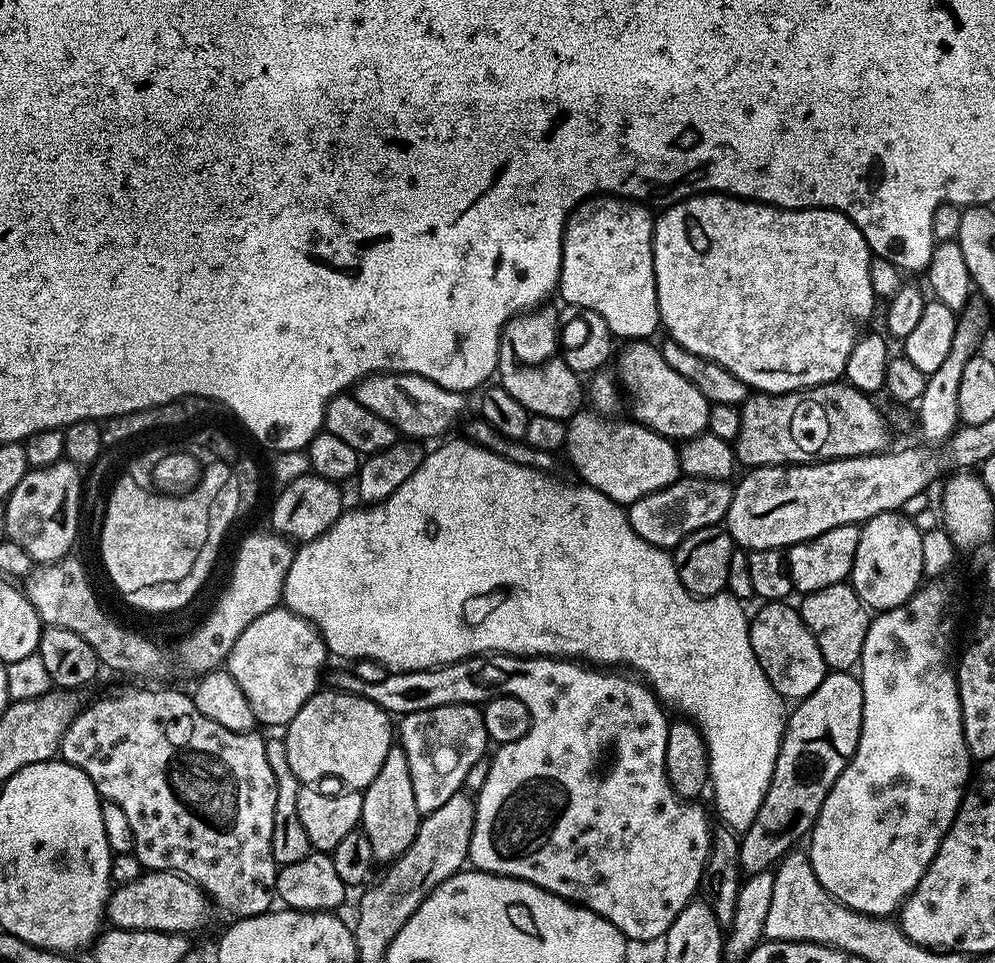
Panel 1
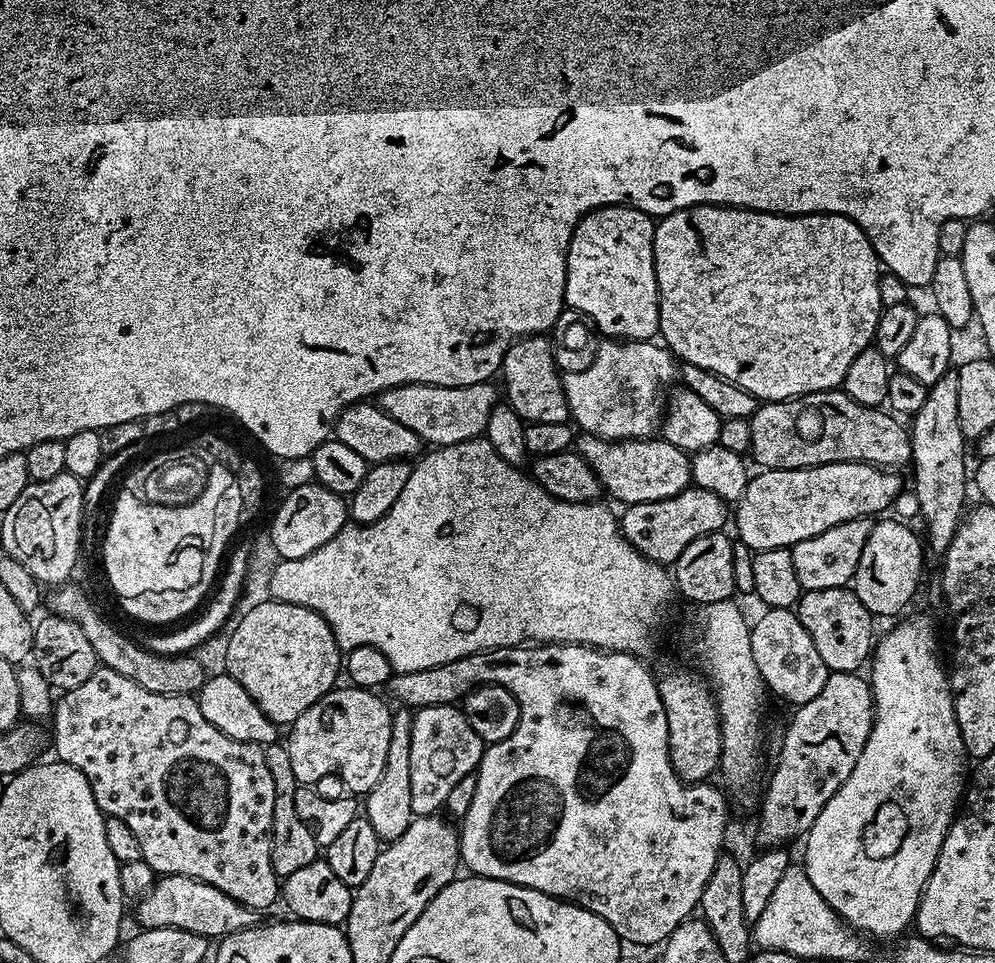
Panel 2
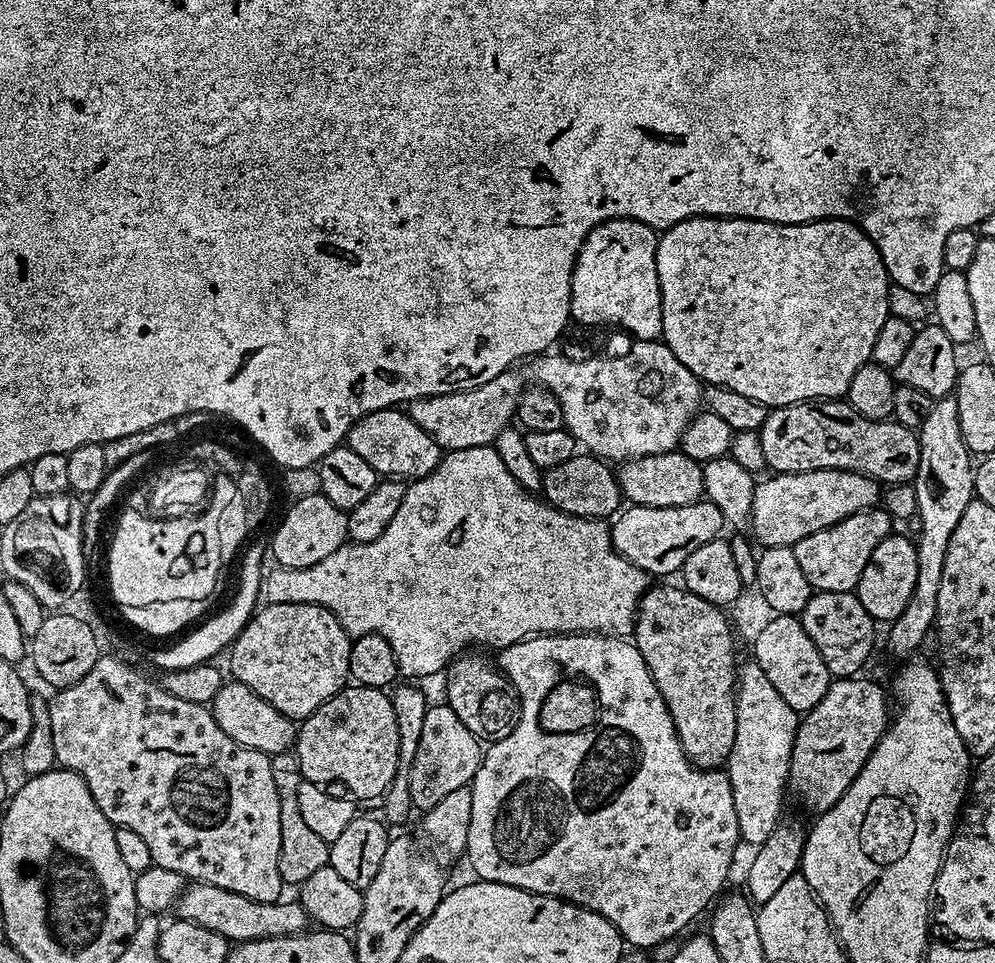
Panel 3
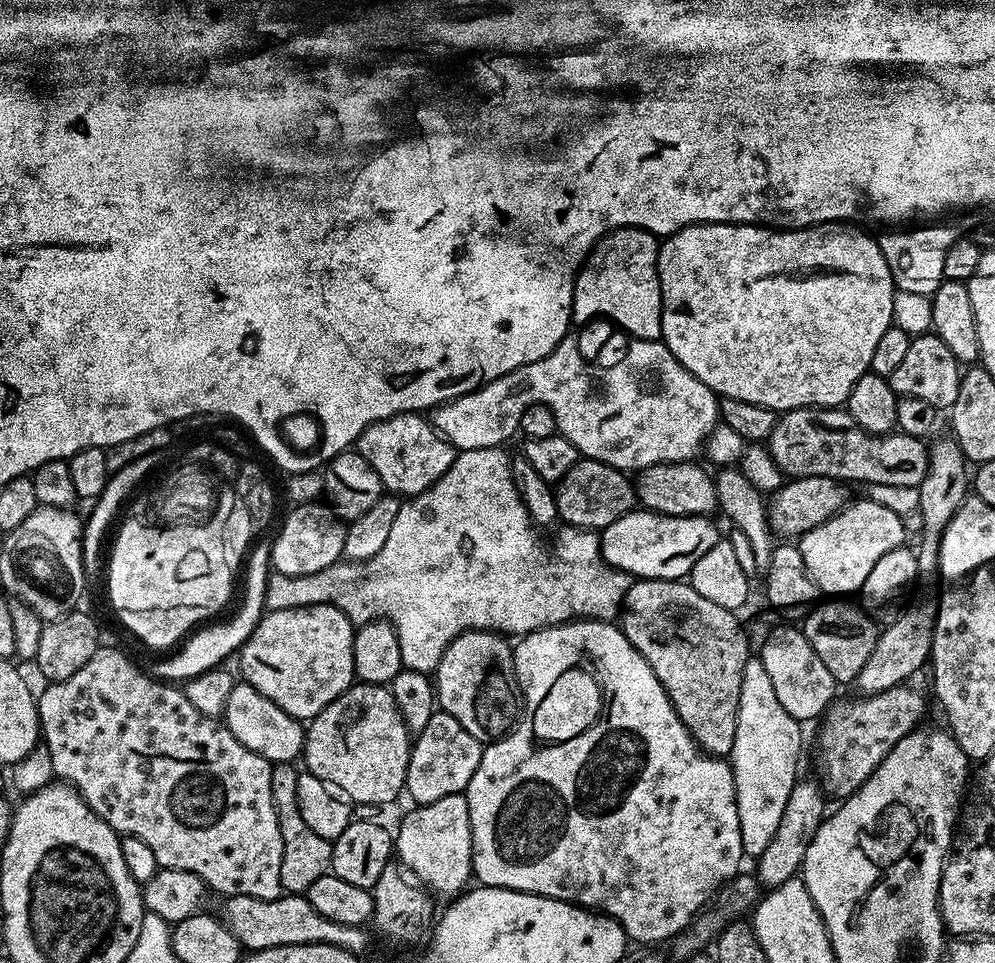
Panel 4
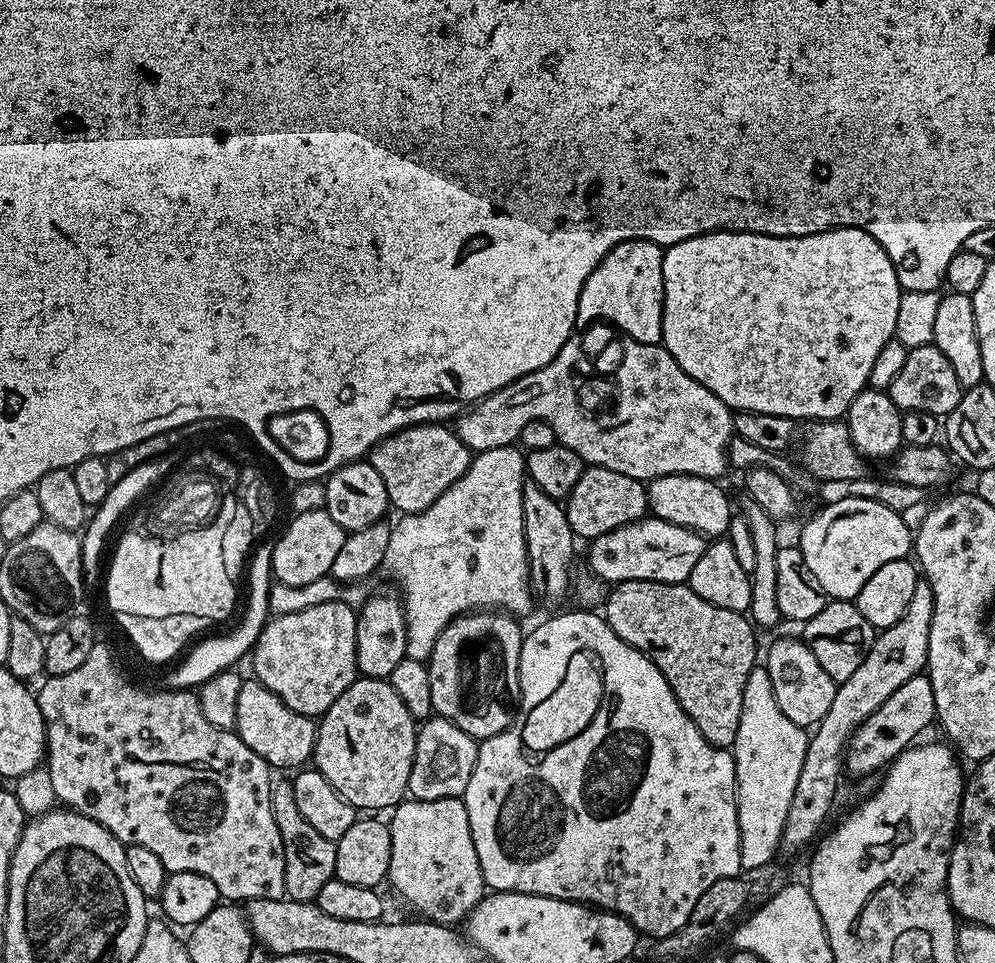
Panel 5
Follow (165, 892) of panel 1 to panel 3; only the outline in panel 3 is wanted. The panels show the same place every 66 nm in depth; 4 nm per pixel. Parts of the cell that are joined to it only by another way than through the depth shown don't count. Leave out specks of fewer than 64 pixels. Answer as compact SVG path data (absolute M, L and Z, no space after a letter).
M192 882L180 893L174 905L174 912L179 919L206 926L222 934L229 942L278 938L279 936L296 936L309 927L310 921L303 906L295 899L278 899L274 902L254 902L234 894L234 890L222 890L222 886L210 886Z

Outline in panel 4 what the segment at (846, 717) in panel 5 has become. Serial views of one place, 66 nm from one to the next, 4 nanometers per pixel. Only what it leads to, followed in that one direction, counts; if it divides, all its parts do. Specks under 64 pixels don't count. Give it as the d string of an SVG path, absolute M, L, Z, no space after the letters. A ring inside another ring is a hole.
M955 439L940 440L928 450L928 469L926 478L922 478L920 487L915 493L920 503L920 520L924 523L924 533L920 536L920 548L916 552L916 575L918 583L912 601L889 622L879 629L874 650L870 650L870 658L866 658L866 666L856 676L855 687L861 688L861 693L871 694L890 690L896 685L911 681L911 676L920 667L929 663L932 654L932 639L934 626L938 618L940 605L940 589L938 573L940 563L940 536L946 530L950 518L962 506L962 502L970 492L970 468L964 458L964 451L958 447ZM968 468L969 472L968 472ZM920 584L920 585L919 585ZM797 779L794 790L790 790L786 810L782 810L782 822L778 822L774 838L770 838L770 846L766 846L766 850L762 850L762 854L755 861L754 875L765 889L774 889L782 882L793 879L801 871L806 850L810 842L814 842L814 834L825 818L826 793L815 779L812 780Z

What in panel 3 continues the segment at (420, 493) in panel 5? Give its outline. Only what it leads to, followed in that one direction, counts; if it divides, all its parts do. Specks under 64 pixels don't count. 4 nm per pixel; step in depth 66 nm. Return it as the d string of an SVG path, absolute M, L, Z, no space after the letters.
M399 407L374 410L370 414L358 418L354 422L354 426L350 426L346 446L350 450L354 450L354 454L360 455L365 462L370 462L372 469L381 477L399 478L405 482L411 481L413 478L429 476L438 466L442 455L438 442L434 442L432 436L426 434L426 430L422 430L422 426L418 426L418 422L414 422L414 418L410 418L407 411L401 410Z

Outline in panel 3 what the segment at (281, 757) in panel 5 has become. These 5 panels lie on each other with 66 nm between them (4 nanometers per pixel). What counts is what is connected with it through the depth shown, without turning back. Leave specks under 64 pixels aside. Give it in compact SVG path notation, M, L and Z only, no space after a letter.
M229 679L223 684L211 702L210 711L218 726L222 726L222 730L226 730L234 742L250 750L258 750L274 757L279 752L289 751L295 745L298 728L294 721L286 714L274 710L266 698L258 698L258 694L254 694L250 686L242 686L242 682Z

